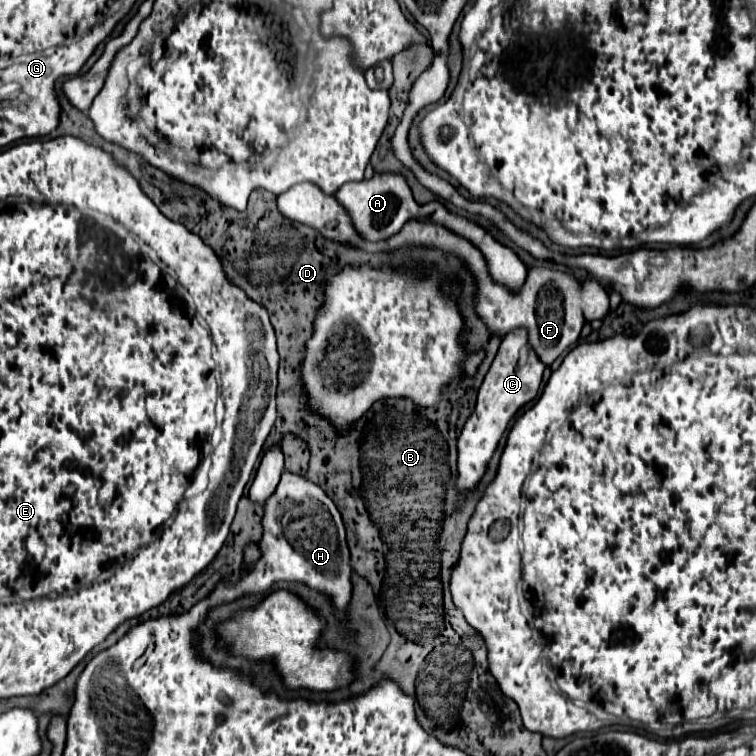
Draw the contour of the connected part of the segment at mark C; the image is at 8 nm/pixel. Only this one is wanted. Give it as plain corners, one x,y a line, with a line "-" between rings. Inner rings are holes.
522,329
512,331
500,343
500,349
492,361
492,367
480,385
476,407
458,437
456,489
458,489
462,501
466,499
462,491
476,489
480,485
482,477
486,475
488,463
496,453
498,443
500,443
510,419
518,413
520,407
524,407
528,401
532,401
538,395
544,369
546,367
540,363
540,359
536,357
536,353
530,349
530,345
526,341
526,331
522,331

